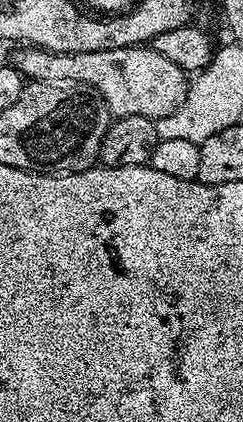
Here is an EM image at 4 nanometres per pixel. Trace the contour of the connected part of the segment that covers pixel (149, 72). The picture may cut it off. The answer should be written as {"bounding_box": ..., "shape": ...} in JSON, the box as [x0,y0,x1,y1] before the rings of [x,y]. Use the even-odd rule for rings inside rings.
{"bounding_box":[16,47,188,119],"shape":[[[22,47],[16,64],[23,77],[30,81],[47,81],[53,85],[77,83],[95,89],[106,100],[115,118],[144,115],[157,119],[176,111],[186,94],[188,74],[172,59],[164,59],[152,47],[120,47],[116,51],[87,53],[53,53],[37,47]]]}

